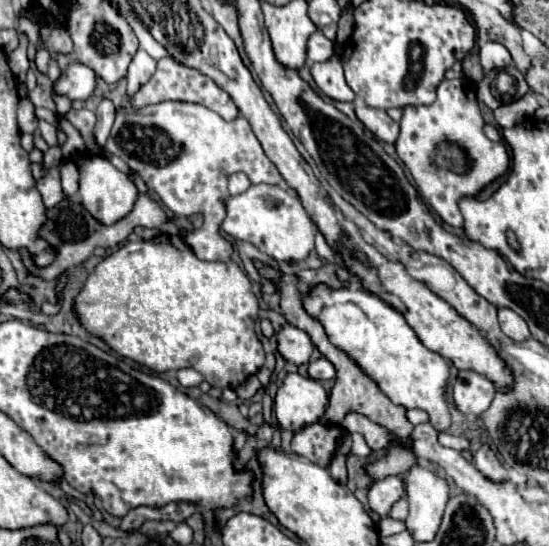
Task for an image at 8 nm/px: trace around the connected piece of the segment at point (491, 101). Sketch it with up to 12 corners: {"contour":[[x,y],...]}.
{"contour":[[495,72],[477,84],[477,98],[485,102],[491,110],[501,106],[495,100],[489,84],[495,78]]}

